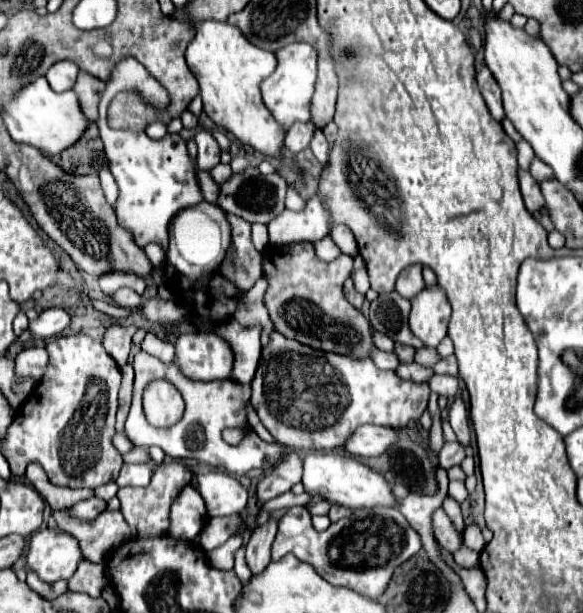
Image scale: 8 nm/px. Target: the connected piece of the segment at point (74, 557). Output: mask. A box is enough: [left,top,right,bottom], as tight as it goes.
[27,529,83,581]

